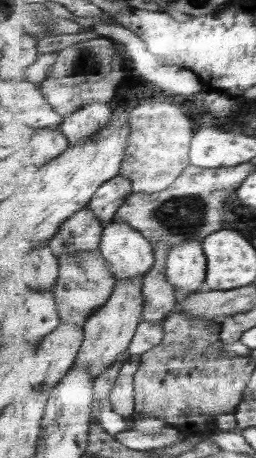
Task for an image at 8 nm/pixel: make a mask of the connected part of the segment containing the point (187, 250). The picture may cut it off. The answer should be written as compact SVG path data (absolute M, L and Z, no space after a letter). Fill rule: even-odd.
M197 239L177 245L169 253L168 279L172 285L198 292L207 283L209 259Z

